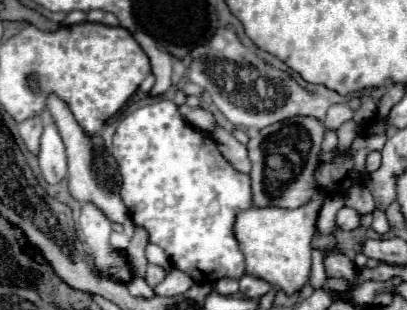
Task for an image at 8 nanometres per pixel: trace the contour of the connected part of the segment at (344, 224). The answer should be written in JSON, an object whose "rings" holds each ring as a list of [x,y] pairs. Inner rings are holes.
{"rings":[[[342,207],[338,211],[338,215],[336,215],[336,227],[340,227],[342,231],[352,231],[358,225],[360,225],[360,217],[358,217],[358,213],[354,209]]]}

